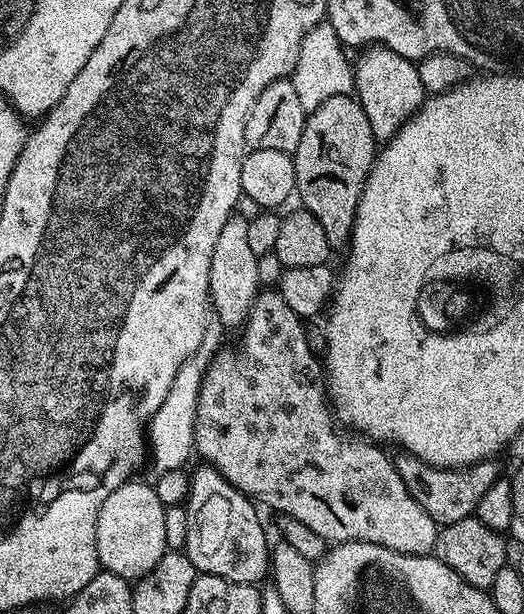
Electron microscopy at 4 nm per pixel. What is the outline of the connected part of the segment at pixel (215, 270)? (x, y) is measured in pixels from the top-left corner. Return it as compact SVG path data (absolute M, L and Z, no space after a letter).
M243 214L231 215L228 221L224 221L224 229L220 229L220 237L216 237L216 245L212 249L212 269L208 273L210 307L230 331L237 327L238 330L245 328L246 318L260 290L257 279L259 255L252 253L252 244L248 241L249 224L250 220Z

